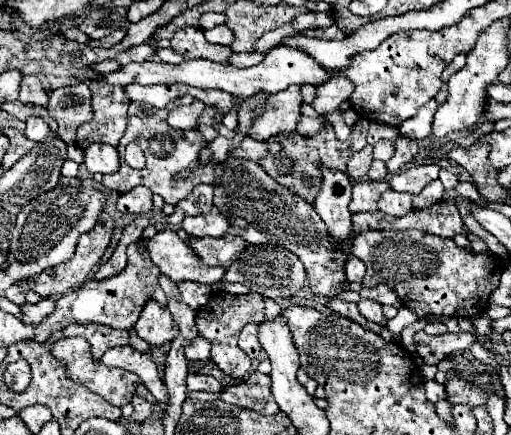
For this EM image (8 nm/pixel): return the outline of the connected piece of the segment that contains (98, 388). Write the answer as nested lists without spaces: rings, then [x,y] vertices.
[[[61,338],[51,346],[51,354],[55,358],[61,358],[61,362],[65,362],[65,370],[67,370],[71,380],[75,380],[79,384],[83,382],[91,392],[109,400],[109,404],[113,404],[113,406],[129,404],[131,398],[133,398],[133,390],[135,390],[137,382],[141,382],[137,378],[137,374],[129,374],[127,370],[121,370],[121,368],[107,368],[101,362],[99,364],[93,362],[91,346],[85,338]]]

